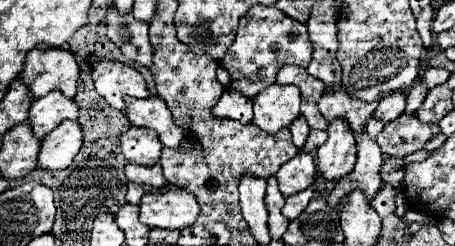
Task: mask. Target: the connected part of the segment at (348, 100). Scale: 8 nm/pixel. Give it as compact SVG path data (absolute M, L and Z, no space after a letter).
M332 86L318 100L318 110L328 122L332 122L334 118L344 118L354 132L360 132L364 130L368 118L374 114L378 104L380 104L380 98L374 102L362 102L358 98L352 98L344 90L344 86Z

